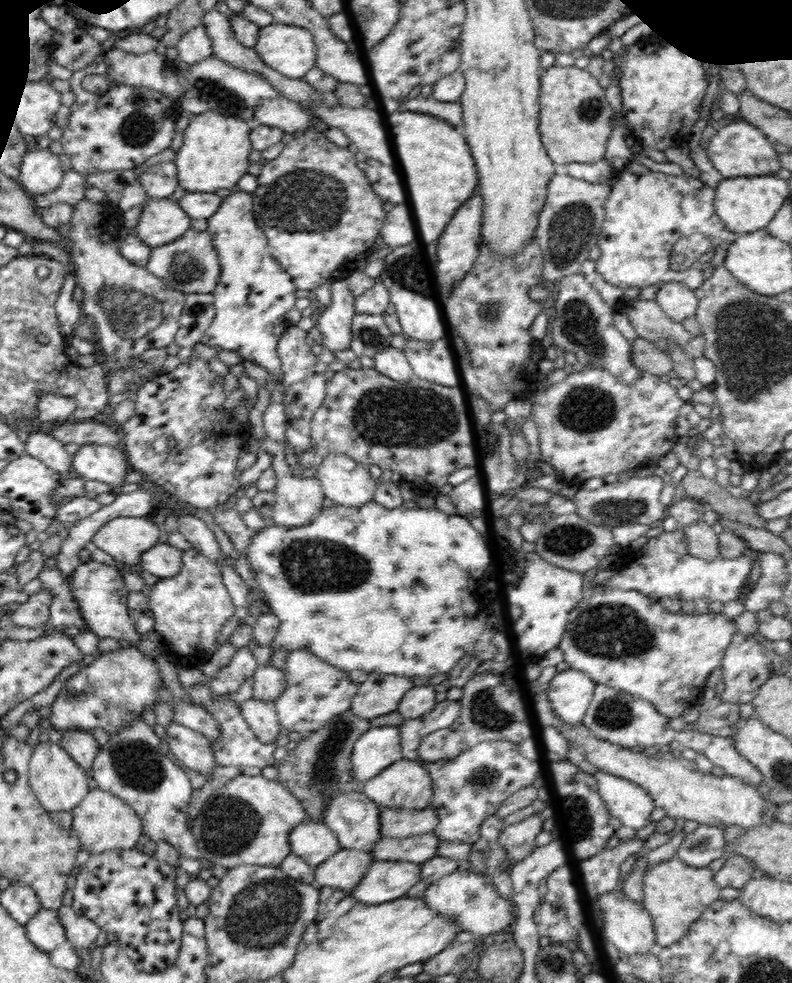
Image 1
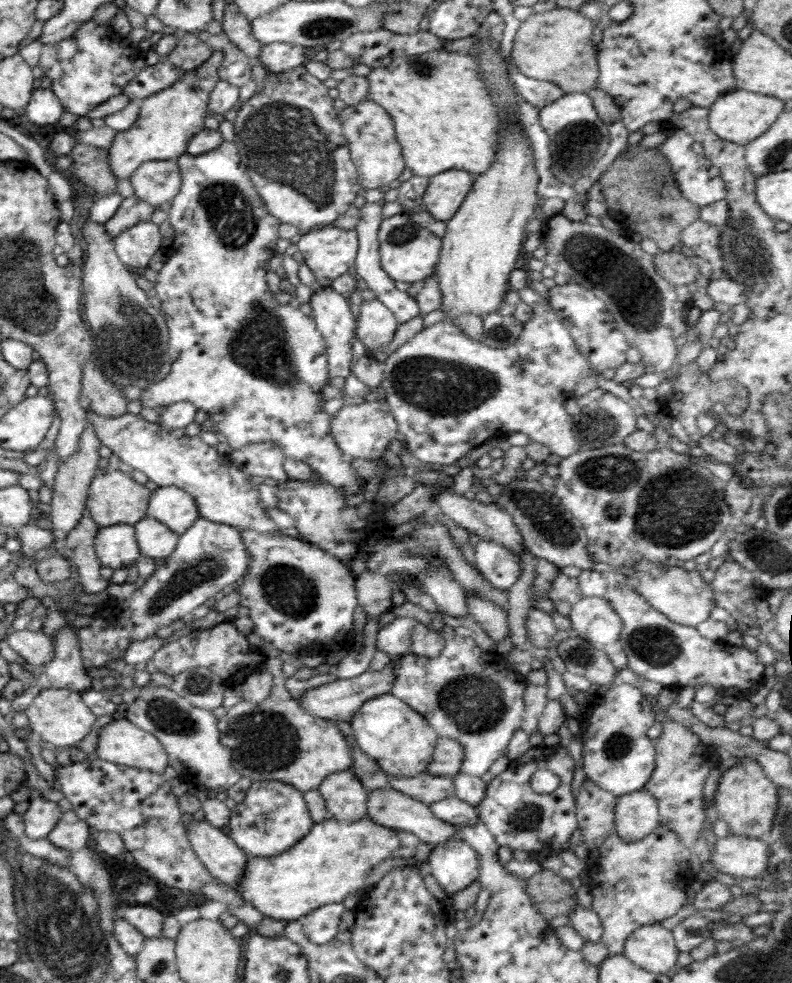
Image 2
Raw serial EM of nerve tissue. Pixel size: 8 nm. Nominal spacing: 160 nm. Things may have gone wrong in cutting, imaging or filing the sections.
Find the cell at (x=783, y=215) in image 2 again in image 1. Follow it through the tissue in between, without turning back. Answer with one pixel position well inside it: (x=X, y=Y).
(x=763, y=263)

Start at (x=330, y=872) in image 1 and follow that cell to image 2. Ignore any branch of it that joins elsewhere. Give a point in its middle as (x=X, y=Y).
(x=387, y=807)

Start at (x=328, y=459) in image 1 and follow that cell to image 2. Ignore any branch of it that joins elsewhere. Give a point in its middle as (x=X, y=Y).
(x=364, y=431)

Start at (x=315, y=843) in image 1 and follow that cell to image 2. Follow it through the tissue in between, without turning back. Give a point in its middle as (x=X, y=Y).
(x=346, y=798)

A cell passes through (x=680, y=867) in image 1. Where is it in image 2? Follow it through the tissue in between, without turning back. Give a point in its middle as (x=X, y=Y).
(x=746, y=799)

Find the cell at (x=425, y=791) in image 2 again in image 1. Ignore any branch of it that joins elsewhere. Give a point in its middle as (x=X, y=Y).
(x=356, y=821)

